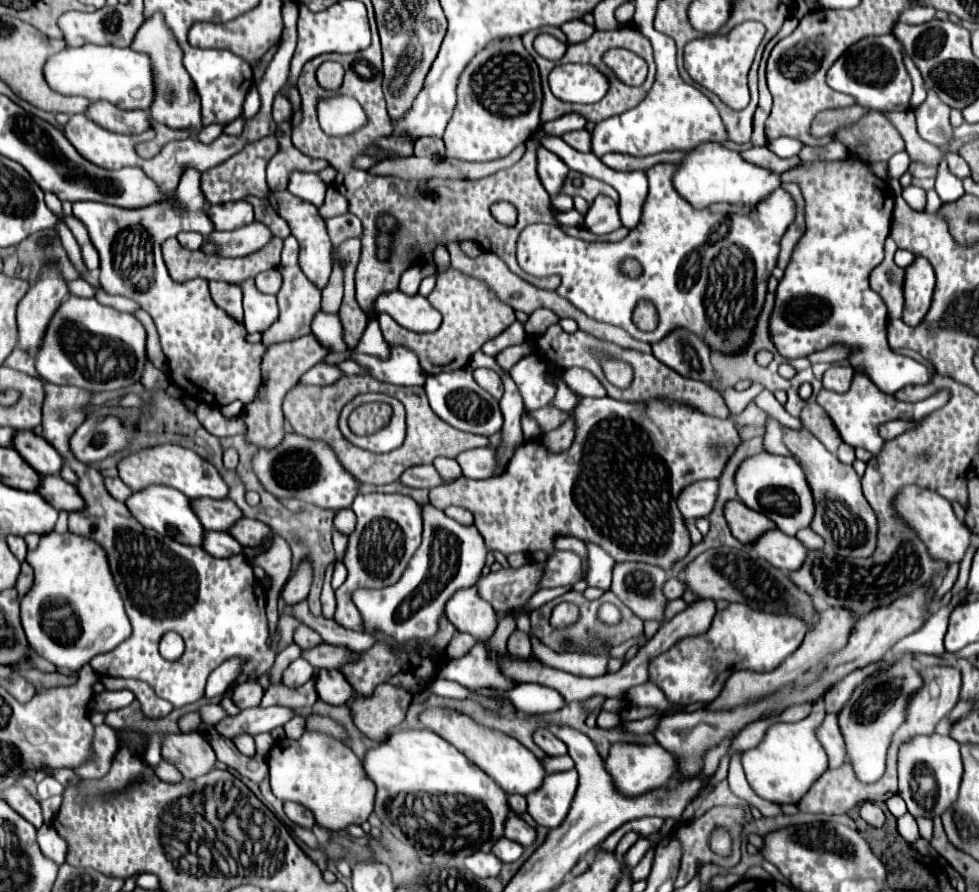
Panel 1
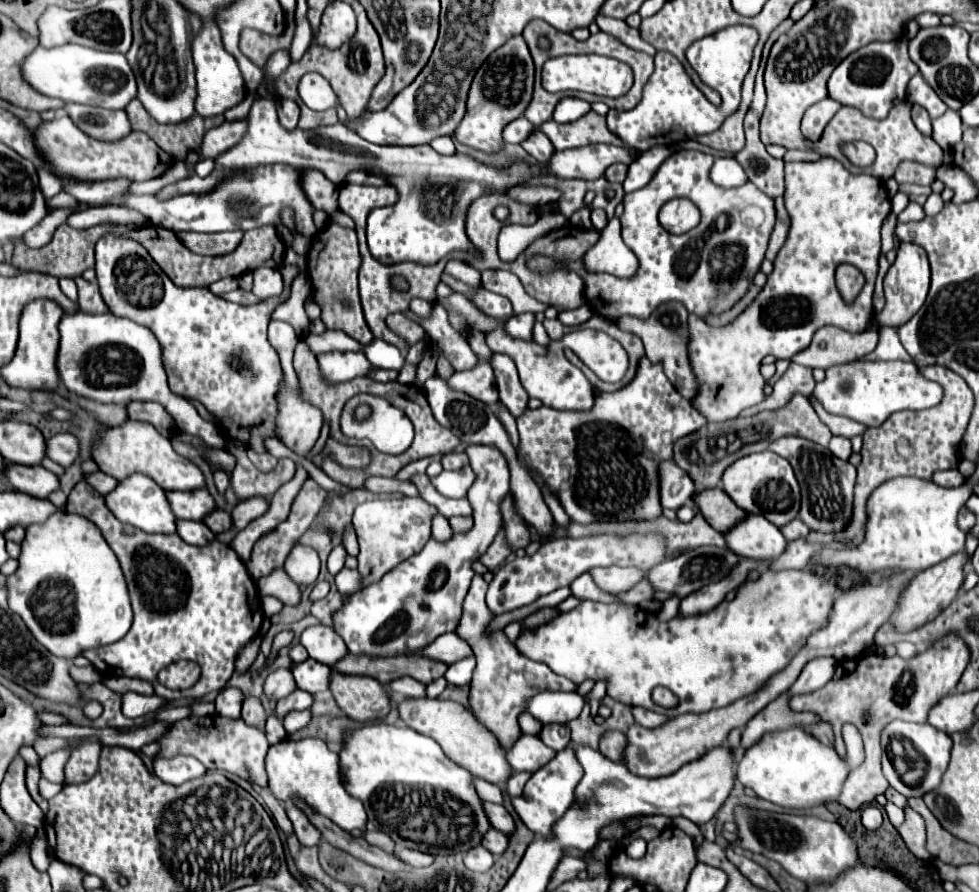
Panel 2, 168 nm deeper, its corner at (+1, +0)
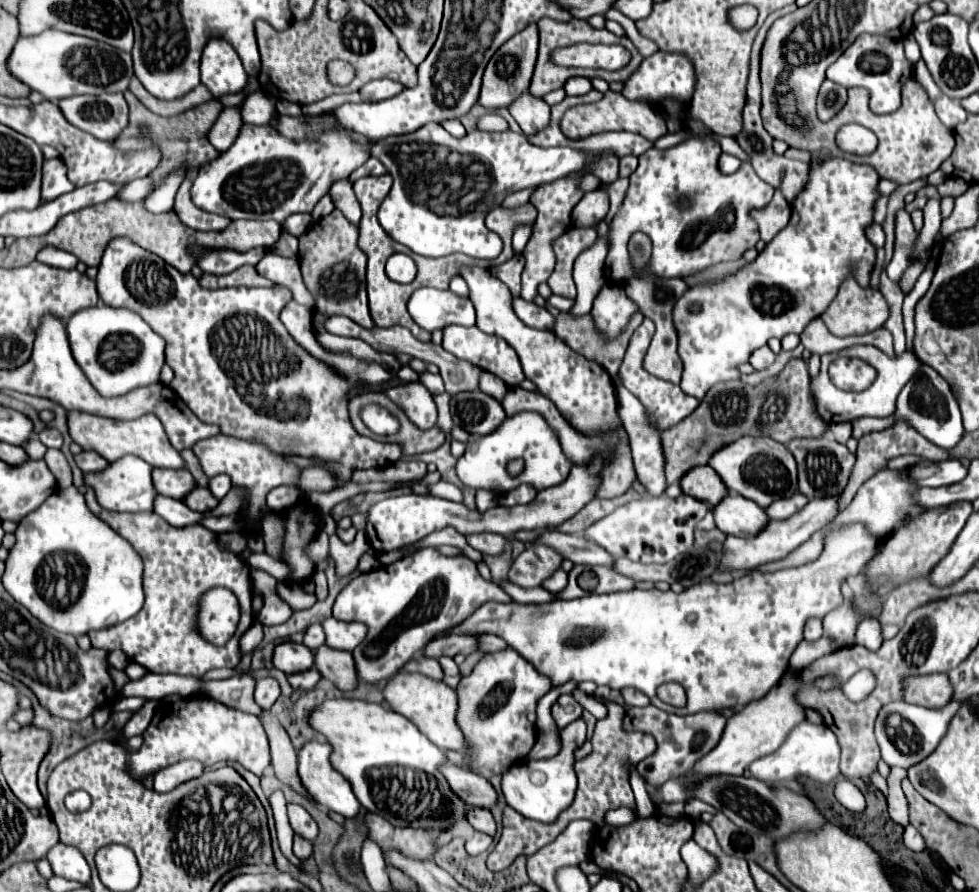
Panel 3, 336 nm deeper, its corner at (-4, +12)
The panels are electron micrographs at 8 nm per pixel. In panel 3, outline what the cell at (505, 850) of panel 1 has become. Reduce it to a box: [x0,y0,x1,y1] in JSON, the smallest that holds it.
[468,807,496,835]

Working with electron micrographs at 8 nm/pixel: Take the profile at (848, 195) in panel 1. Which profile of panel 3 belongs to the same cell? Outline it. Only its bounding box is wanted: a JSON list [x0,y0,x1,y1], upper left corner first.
[674,159,880,401]

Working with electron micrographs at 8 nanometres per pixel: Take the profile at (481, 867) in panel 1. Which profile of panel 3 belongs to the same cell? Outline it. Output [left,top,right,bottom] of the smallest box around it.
[466,833,492,855]

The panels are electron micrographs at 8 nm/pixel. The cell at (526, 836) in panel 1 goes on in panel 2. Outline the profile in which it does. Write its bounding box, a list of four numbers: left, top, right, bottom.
[483,801,515,835]

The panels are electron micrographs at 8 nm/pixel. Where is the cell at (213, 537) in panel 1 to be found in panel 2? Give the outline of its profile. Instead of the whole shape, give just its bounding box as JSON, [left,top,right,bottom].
[177,521,215,547]

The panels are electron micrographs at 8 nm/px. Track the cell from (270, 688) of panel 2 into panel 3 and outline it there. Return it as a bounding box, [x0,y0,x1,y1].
[254,677,280,709]

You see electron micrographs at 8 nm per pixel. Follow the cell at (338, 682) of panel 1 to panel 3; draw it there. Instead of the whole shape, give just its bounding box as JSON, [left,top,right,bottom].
[274,643,314,675]

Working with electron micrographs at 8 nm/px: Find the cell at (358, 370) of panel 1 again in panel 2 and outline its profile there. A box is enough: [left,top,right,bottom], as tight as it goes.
[368,368,398,383]

